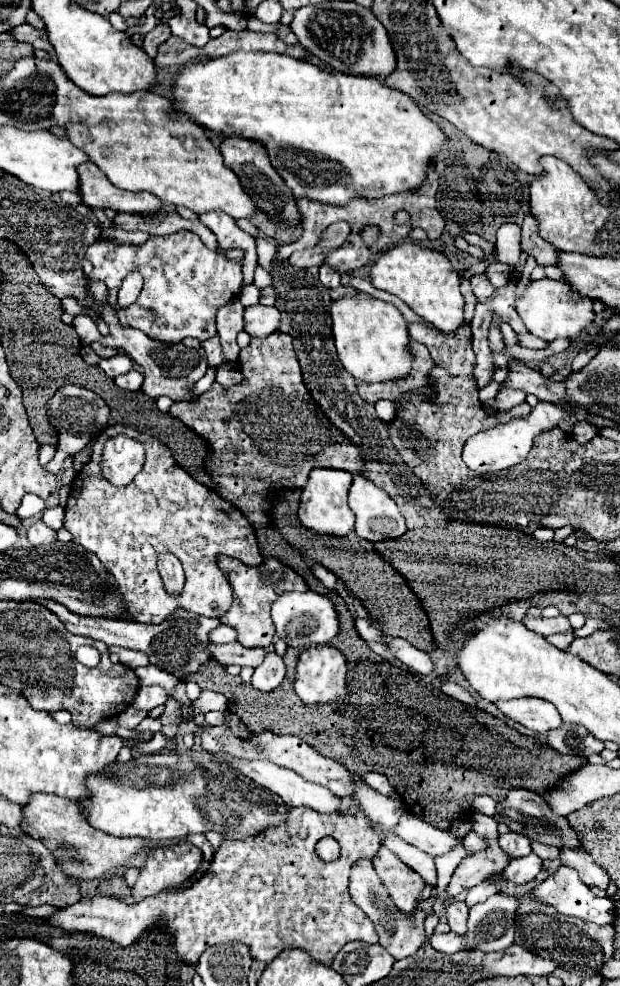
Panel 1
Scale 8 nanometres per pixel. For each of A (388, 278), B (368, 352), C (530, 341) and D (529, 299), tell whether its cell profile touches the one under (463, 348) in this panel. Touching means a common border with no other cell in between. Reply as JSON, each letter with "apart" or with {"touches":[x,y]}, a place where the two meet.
{"A":{"touches":[454,330]},"B":{"touches":[408,332]},"C":"apart","D":"apart"}

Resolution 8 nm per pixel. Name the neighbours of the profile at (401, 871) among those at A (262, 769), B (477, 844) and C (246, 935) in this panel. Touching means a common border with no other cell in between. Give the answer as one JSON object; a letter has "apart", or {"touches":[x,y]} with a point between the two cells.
{"A":"apart","B":"apart","C":{"touches":[376,854]}}

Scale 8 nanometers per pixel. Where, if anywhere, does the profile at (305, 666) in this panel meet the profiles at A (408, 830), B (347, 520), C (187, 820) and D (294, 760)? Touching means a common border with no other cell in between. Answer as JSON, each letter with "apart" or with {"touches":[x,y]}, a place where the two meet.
{"A":"apart","B":"apart","C":"apart","D":"apart"}

